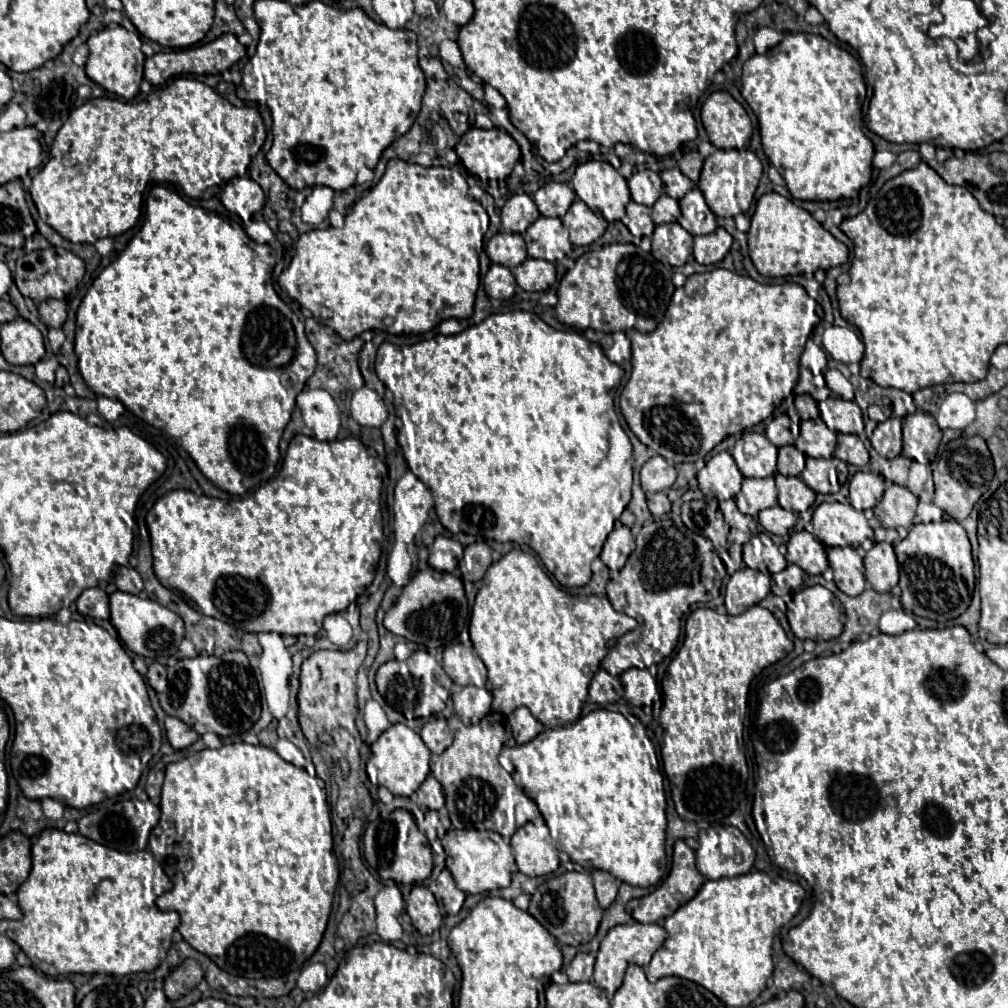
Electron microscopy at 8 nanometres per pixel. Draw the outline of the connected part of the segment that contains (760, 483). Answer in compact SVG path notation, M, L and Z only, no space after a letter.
M744 478L742 490L736 494L734 500L742 514L756 516L760 510L766 510L778 504L774 480L772 478L766 478L766 480Z

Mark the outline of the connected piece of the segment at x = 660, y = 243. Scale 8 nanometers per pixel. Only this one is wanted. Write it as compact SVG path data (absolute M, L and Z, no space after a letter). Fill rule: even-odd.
M678 222L660 224L652 236L652 256L670 266L684 266L692 256L692 234Z

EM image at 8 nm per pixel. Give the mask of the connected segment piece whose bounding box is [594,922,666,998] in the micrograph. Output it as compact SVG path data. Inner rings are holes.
M620 924L610 928L610 932L604 936L604 940L600 942L600 950L596 956L596 964L594 964L594 984L602 990L608 992L608 998L612 998L612 994L620 988L626 966L628 964L638 964L638 966L646 966L654 952L664 944L666 940L666 930L658 924Z

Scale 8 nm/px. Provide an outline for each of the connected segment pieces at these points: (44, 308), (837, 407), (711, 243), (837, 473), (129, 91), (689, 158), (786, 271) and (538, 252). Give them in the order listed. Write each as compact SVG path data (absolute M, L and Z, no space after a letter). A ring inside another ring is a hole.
M44 300L38 304L38 314L40 320L48 328L62 328L66 320L66 302L62 300Z
M828 398L824 402L819 402L818 408L822 420L832 432L846 432L866 438L862 410L858 408L856 402L846 402L842 398Z
M716 228L712 234L694 238L694 258L698 264L718 264L724 260L732 246L732 236L724 228Z
M807 457L806 468L802 472L802 480L814 492L820 494L838 492L841 485L848 480L848 476L848 465L836 457L829 459Z
M112 23L92 34L86 44L90 48L86 62L88 78L92 82L100 84L106 92L132 100L140 90L144 60L146 60L146 56L141 50L143 41L140 34L136 31L130 32L120 24Z
M688 152L688 154L684 154L684 158L678 162L678 168L682 170L684 176L688 176L688 178L696 184L698 178L700 178L700 172L702 172L702 164L704 164L704 158L702 158L698 152Z
M768 192L756 202L752 226L748 230L748 250L756 270L762 276L798 276L814 274L816 270L828 270L848 262L848 248L838 242L810 212L792 204L792 200Z
M540 216L534 224L530 224L524 240L530 258L540 258L552 263L562 261L572 250L568 230L560 222L560 218Z

